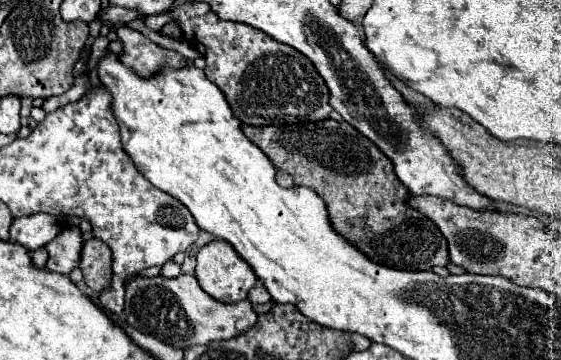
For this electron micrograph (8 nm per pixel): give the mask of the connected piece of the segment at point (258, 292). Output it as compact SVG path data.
M258 281L250 291L248 291L248 301L252 301L252 303L268 303L272 297L268 295L268 291L266 291L266 287Z

